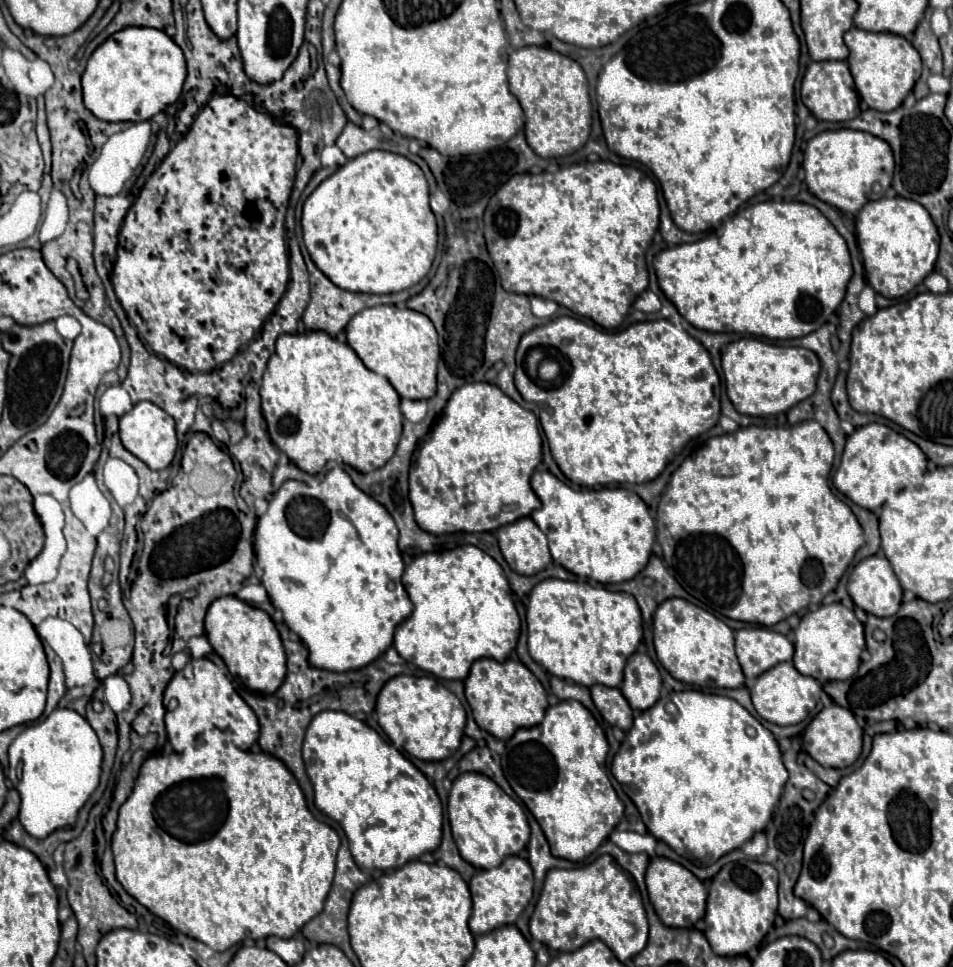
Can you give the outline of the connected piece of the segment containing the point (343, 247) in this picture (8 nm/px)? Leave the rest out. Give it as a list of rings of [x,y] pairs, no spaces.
[[[368,151],[324,179],[302,209],[302,235],[316,267],[340,285],[358,293],[396,293],[416,285],[432,267],[436,255],[436,217],[428,205],[428,183],[422,169],[390,151]]]

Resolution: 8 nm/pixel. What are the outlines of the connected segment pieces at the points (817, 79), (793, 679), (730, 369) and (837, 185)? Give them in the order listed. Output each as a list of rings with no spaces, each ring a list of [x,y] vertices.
[[[814,61],[804,73],[802,103],[812,111],[816,119],[822,121],[848,121],[860,113],[860,99],[854,89],[854,79],[846,61]]]
[[[790,661],[778,663],[772,669],[764,671],[756,679],[756,685],[750,689],[752,703],[758,715],[776,725],[796,725],[802,719],[806,719],[808,713],[816,707],[820,693],[822,693],[822,687],[818,685],[818,681],[814,677],[802,675]]]
[[[744,337],[726,345],[722,353],[722,371],[726,379],[726,393],[736,411],[754,417],[768,417],[788,411],[814,393],[820,361],[816,353],[804,347],[782,347],[762,339]]]
[[[856,129],[822,131],[812,137],[804,151],[804,173],[808,189],[824,203],[856,215],[864,201],[882,199],[892,185],[894,153],[888,141]]]

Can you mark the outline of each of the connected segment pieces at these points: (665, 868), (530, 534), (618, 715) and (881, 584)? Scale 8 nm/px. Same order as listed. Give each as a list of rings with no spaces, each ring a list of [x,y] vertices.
[[[652,857],[648,871],[646,871],[646,887],[650,903],[654,905],[660,921],[672,927],[694,927],[694,923],[704,915],[706,905],[706,887],[702,881],[690,873],[684,865],[666,859],[666,857]]]
[[[530,517],[500,527],[498,543],[510,569],[520,575],[534,575],[552,561],[548,539]]]
[[[592,685],[590,693],[596,709],[610,725],[618,725],[624,731],[632,727],[632,709],[618,687]]]
[[[884,555],[862,559],[848,577],[852,601],[876,617],[890,617],[902,603],[902,587]]]

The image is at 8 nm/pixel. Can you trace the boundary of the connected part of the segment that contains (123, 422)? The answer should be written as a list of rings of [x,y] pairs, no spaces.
[[[150,401],[136,403],[128,413],[124,413],[124,417],[120,417],[120,439],[122,445],[138,459],[142,459],[150,469],[166,469],[172,463],[178,447],[174,419]]]

